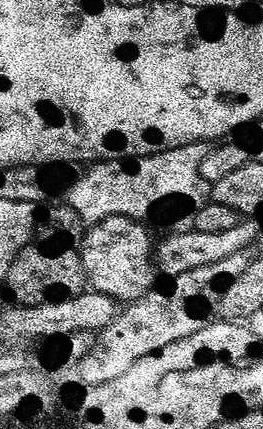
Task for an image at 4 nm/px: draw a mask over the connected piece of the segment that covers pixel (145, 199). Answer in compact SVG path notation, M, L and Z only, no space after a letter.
M195 141L192 144L179 145L166 151L156 152L154 155L137 157L129 162L97 161L87 166L72 183L67 184L64 191L65 202L72 206L74 211L86 225L100 222L108 217L129 217L132 220L141 220L158 207L170 202L180 203L186 209L197 209L211 200L211 182L201 177L201 161L208 150L203 141Z

